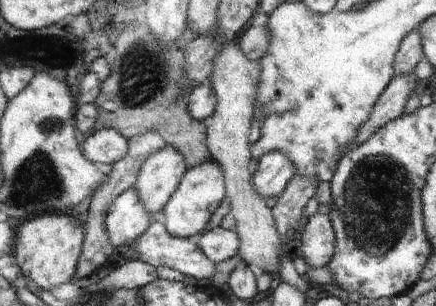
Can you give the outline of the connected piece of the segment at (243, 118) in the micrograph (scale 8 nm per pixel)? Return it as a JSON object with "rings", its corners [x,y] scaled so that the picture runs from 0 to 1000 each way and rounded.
{"rings":[[[518,134],[505,180],[491,199],[491,225],[479,261],[493,301],[500,343],[489,402],[475,422],[475,474],[489,523],[511,549],[521,644],[528,657],[528,696],[537,706],[544,745],[539,758],[553,784],[553,846],[585,889],[622,895],[638,879],[647,833],[649,788],[633,748],[626,683],[610,670],[606,637],[587,624],[583,569],[573,565],[573,415],[583,376],[587,324],[594,317],[596,245],[603,209],[596,193],[578,196],[541,134]]]}

